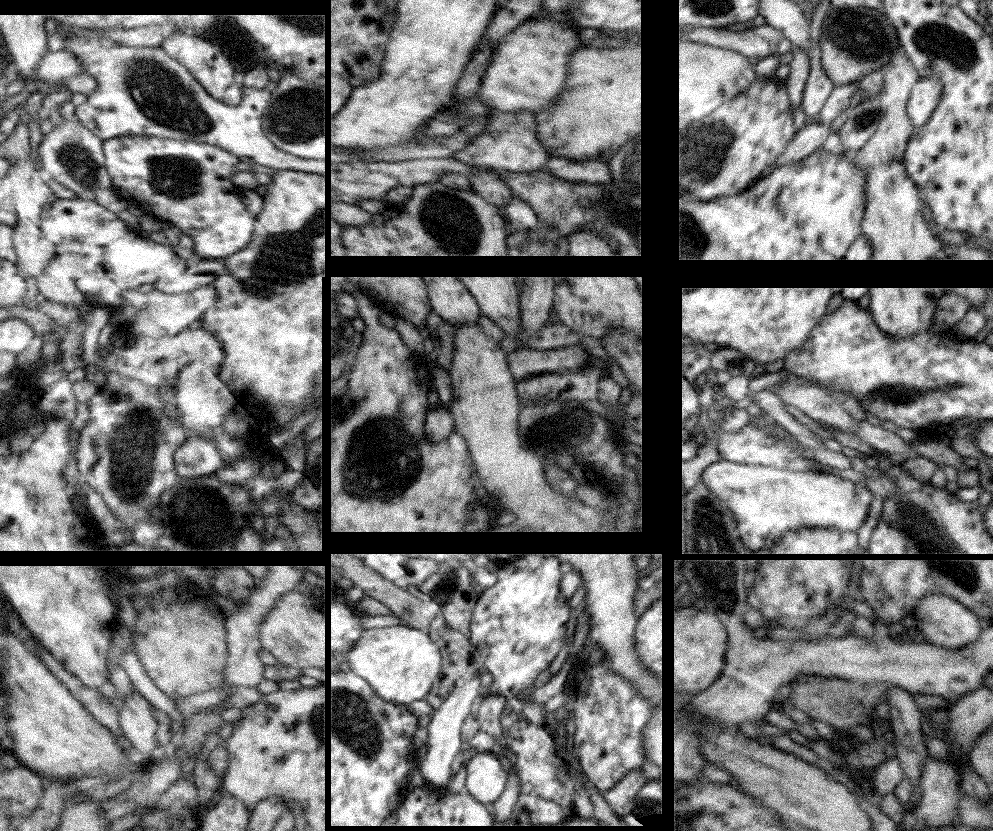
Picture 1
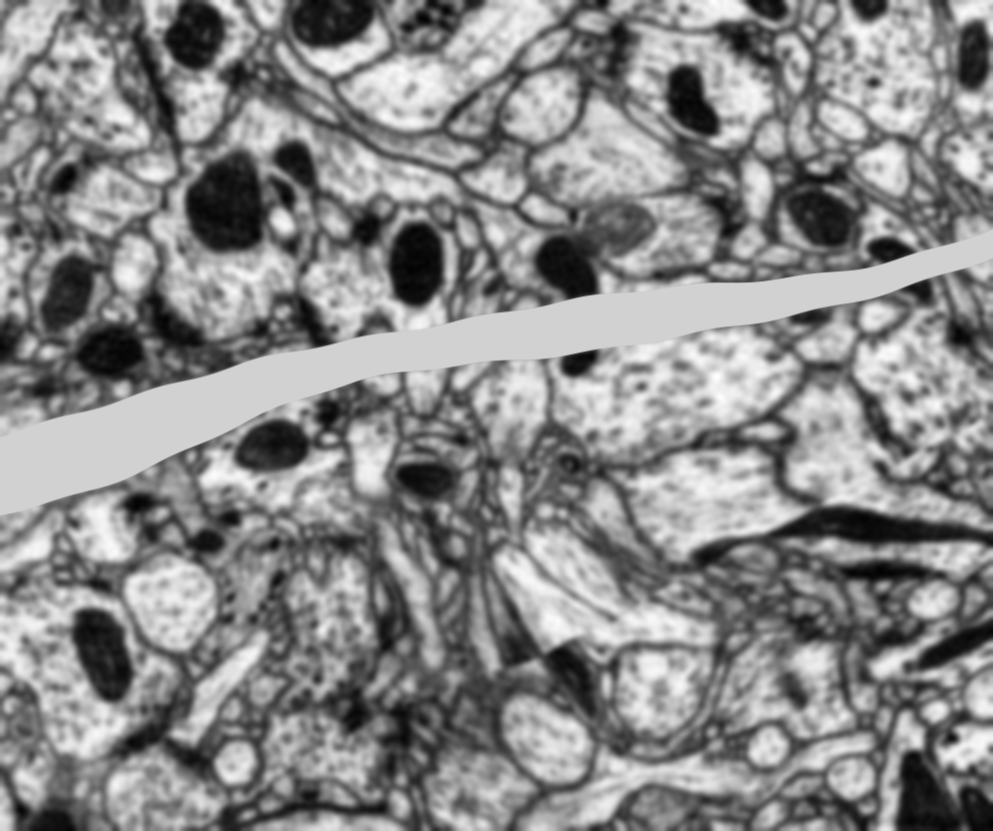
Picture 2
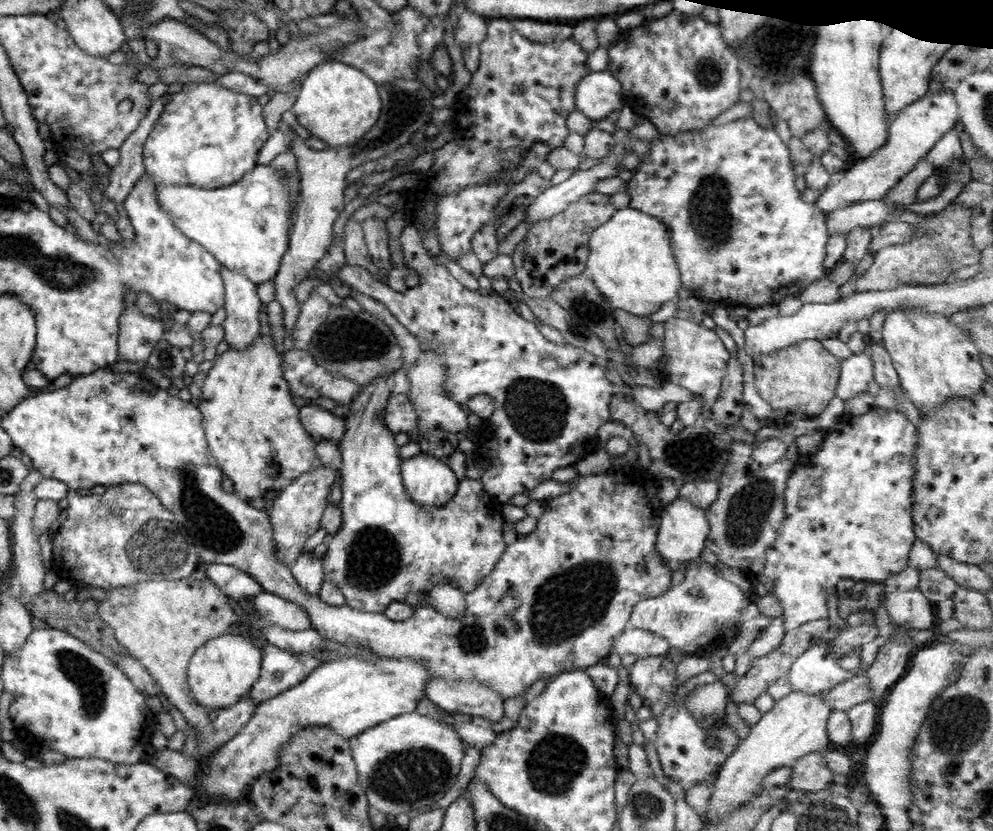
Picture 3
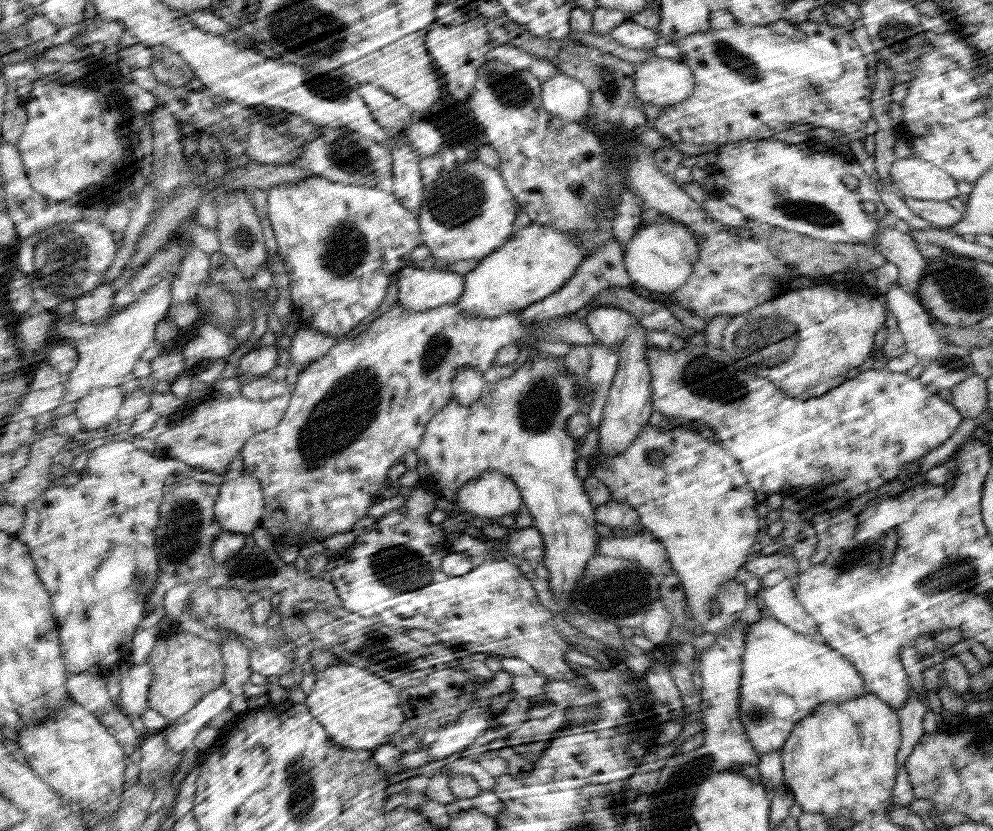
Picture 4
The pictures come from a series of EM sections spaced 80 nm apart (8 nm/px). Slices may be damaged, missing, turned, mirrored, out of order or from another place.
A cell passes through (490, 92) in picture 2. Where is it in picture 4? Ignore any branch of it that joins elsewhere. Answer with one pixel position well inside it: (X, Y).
(609, 267)

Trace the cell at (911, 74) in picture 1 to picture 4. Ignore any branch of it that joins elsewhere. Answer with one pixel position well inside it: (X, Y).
(969, 397)

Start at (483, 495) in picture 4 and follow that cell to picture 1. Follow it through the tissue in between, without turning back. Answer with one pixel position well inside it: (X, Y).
(452, 297)

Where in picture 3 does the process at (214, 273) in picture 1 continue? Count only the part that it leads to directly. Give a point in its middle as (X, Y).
(642, 642)

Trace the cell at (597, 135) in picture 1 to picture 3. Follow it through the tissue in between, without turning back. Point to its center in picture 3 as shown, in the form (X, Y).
(162, 622)

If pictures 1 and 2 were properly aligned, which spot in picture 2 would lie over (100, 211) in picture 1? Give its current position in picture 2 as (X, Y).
(113, 44)

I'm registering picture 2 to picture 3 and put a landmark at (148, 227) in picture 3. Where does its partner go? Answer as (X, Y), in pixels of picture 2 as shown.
(673, 592)

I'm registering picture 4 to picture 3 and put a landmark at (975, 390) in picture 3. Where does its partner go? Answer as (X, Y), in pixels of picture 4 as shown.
(19, 722)

